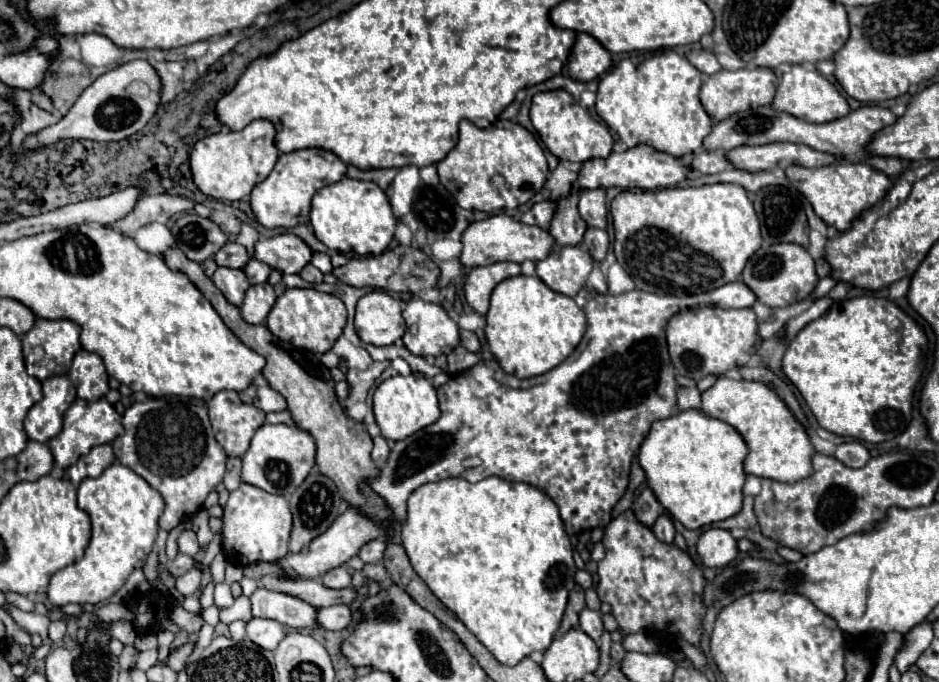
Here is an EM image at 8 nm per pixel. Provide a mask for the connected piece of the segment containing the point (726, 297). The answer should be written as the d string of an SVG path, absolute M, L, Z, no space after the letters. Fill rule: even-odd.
M742 281L728 283L702 295L686 297L656 295L640 289L622 295L596 295L584 307L588 329L580 345L552 371L532 379L518 379L504 373L496 361L480 359L472 369L452 375L446 385L438 387L442 411L440 419L398 441L392 447L386 465L382 467L382 475L370 485L392 509L392 521L396 525L404 523L406 519L408 495L428 481L464 475L474 483L482 481L484 477L498 475L506 481L530 483L548 493L548 497L560 509L560 517L568 535L574 535L580 529L592 531L596 527L606 527L606 523L612 519L612 509L628 489L632 459L640 451L640 445L644 443L652 423L670 417L670 409L676 403L678 385L666 345L666 325L670 317L686 309L744 309L752 307L754 303L756 295Z

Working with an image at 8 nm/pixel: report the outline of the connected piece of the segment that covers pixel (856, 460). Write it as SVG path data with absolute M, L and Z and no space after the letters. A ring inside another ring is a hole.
M850 441L850 443L838 445L834 457L838 461L842 461L844 465L848 465L848 467L864 467L868 463L868 459L870 459L870 453L862 443Z

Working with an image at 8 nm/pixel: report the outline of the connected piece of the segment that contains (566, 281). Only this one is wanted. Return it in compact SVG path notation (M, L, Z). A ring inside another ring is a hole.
M556 247L544 261L536 263L536 275L556 293L574 297L594 267L582 247Z

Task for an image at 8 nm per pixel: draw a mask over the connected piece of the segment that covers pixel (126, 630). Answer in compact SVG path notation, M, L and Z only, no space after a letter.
M112 623L112 637L122 641L124 645L128 643L134 643L136 639L136 631L134 631L134 625L132 623Z

